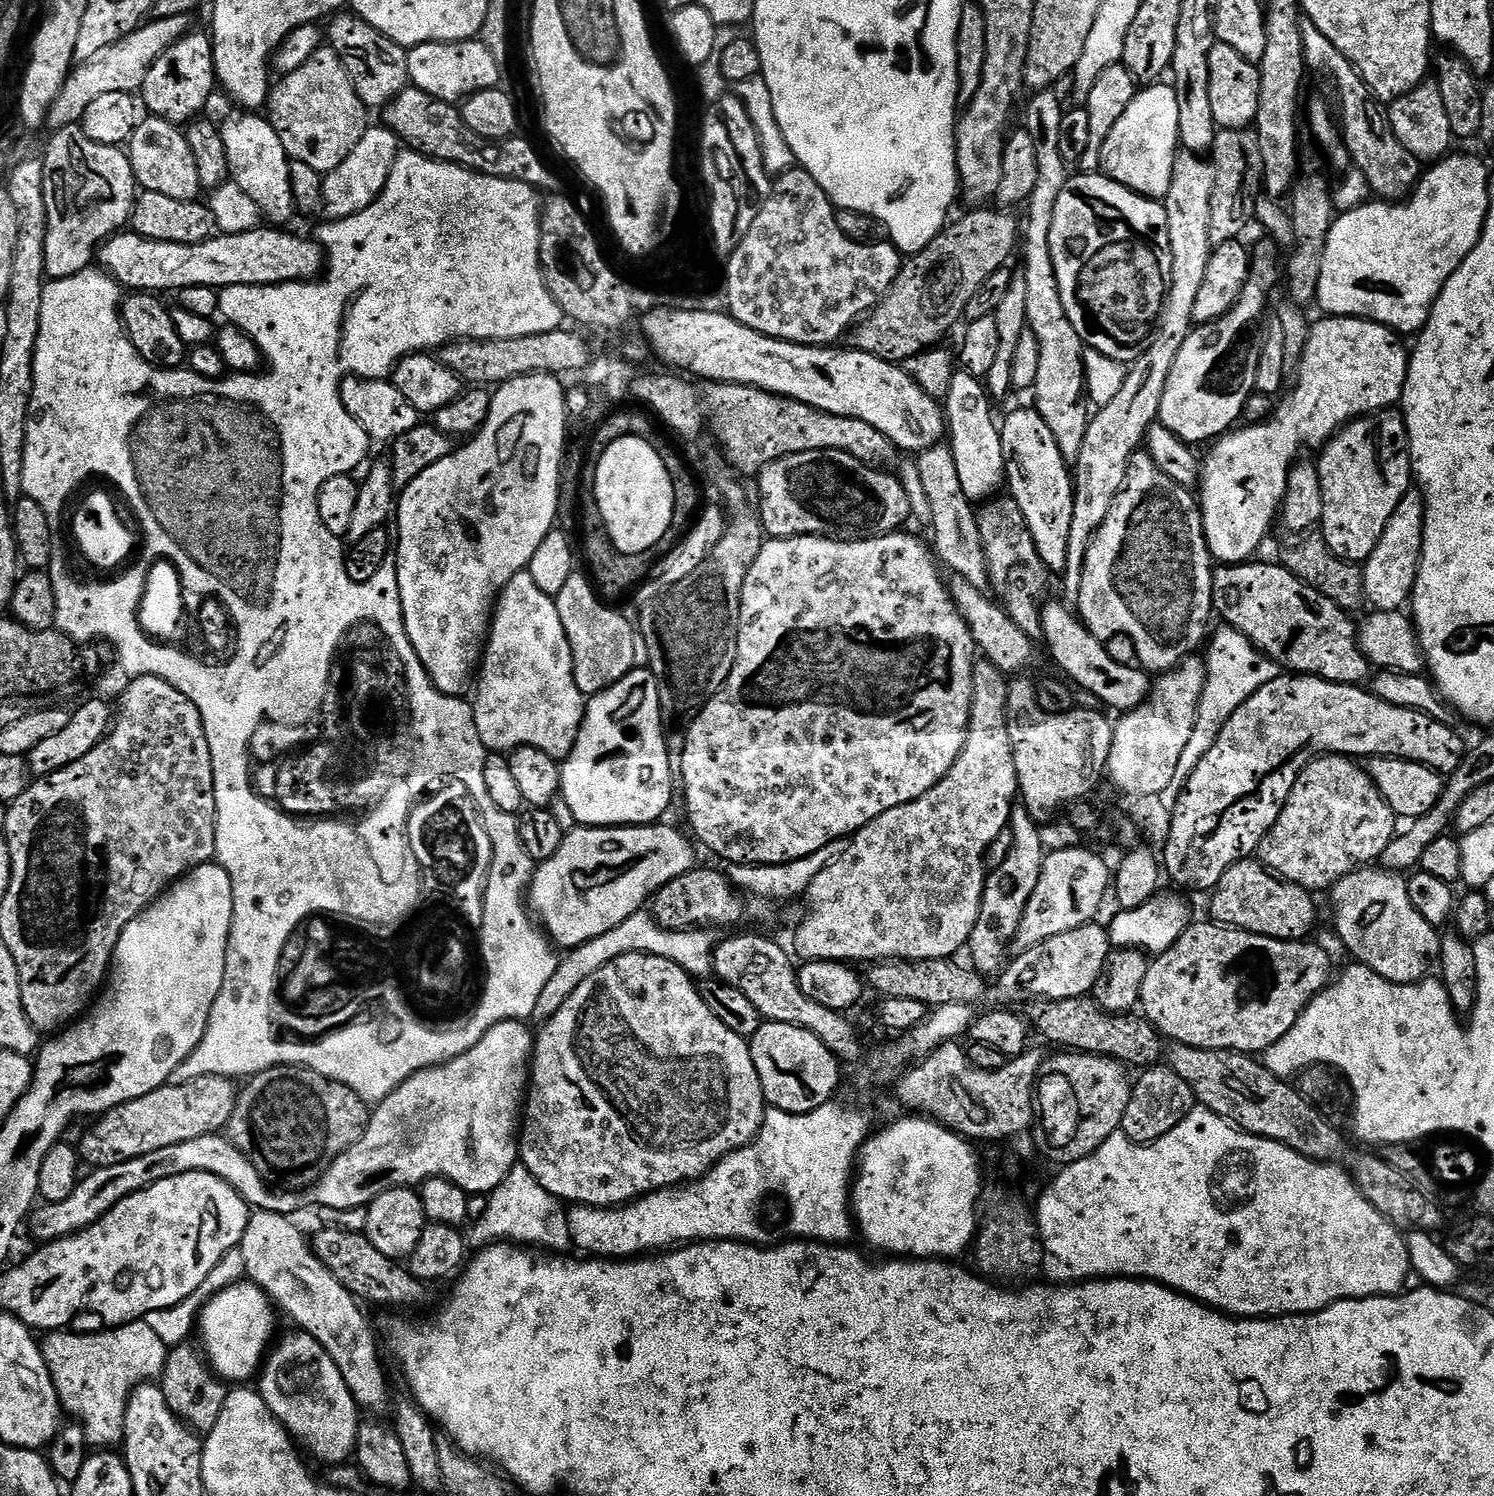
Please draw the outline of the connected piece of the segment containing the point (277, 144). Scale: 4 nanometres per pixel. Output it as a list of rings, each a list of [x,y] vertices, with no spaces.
[[[236,110],[220,124],[222,142],[226,142],[226,158],[230,162],[231,183],[242,186],[258,206],[261,217],[276,226],[284,226],[296,208],[292,193],[290,166],[292,160],[282,146],[282,138],[274,130],[271,120],[252,110]]]

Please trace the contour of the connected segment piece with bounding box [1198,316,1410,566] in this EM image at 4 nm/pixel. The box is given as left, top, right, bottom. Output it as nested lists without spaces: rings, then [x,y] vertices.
[[[1328,316],[1318,322],[1315,321],[1311,325],[1309,340],[1306,342],[1305,352],[1302,354],[1300,368],[1294,373],[1296,385],[1292,388],[1292,397],[1275,405],[1274,413],[1269,418],[1261,421],[1260,424],[1251,424],[1237,427],[1235,430],[1229,431],[1227,434],[1219,437],[1211,445],[1212,448],[1208,452],[1208,457],[1203,457],[1202,467],[1200,470],[1200,478],[1198,481],[1198,503],[1200,506],[1200,517],[1204,523],[1204,537],[1208,543],[1208,548],[1212,551],[1213,561],[1219,562],[1224,566],[1233,564],[1242,564],[1249,561],[1258,550],[1259,543],[1262,542],[1272,531],[1272,523],[1277,523],[1278,513],[1281,511],[1284,503],[1284,495],[1286,494],[1286,486],[1288,485],[1288,476],[1292,473],[1292,465],[1297,463],[1299,454],[1303,448],[1323,449],[1324,445],[1340,431],[1346,424],[1351,424],[1353,420],[1367,416],[1373,412],[1382,412],[1391,409],[1393,406],[1399,405],[1404,399],[1404,387],[1406,386],[1406,378],[1408,377],[1408,361],[1410,359],[1409,349],[1404,349],[1404,344],[1399,335],[1387,328],[1385,324],[1375,324],[1372,320],[1358,320],[1355,316]]]

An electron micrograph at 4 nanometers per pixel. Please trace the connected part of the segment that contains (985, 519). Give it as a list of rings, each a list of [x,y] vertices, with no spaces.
[[[1011,494],[989,499],[977,511],[979,533],[986,552],[988,579],[991,591],[1004,603],[1003,615],[1013,620],[1026,635],[1036,638],[1042,633],[1040,595],[1048,588],[1050,573],[1034,546],[1034,538],[1018,510],[1018,502]]]

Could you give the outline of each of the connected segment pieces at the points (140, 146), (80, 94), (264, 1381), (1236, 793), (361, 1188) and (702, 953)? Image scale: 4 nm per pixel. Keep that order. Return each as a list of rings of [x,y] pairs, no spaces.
[[[148,114],[141,119],[126,145],[128,160],[136,175],[137,185],[145,192],[166,194],[166,198],[196,200],[201,195],[198,162],[194,162],[194,150],[190,150],[187,135],[177,125]]]
[[[188,16],[149,19],[122,39],[115,40],[110,46],[100,48],[91,56],[81,59],[68,73],[58,98],[46,114],[47,127],[50,126],[49,129],[55,130],[79,125],[83,121],[86,106],[90,106],[90,102],[106,94],[139,93],[150,66],[154,66],[154,62],[158,62],[161,54],[170,46],[174,46],[174,42],[188,35],[190,31],[188,22],[190,22]]]
[[[293,1331],[289,1336],[281,1335],[267,1353],[258,1376],[260,1397],[305,1453],[327,1466],[343,1465],[356,1451],[361,1409],[356,1407],[334,1358],[308,1332]]]
[[[1281,674],[1257,690],[1225,722],[1217,741],[1185,782],[1177,806],[1170,812],[1169,836],[1162,845],[1162,868],[1167,879],[1169,876],[1177,889],[1189,893],[1215,889],[1232,864],[1249,859],[1259,849],[1264,835],[1278,822],[1278,814],[1282,814],[1294,782],[1316,757],[1329,754],[1349,758],[1397,756],[1400,760],[1424,764],[1435,772],[1451,774],[1464,761],[1466,751],[1463,738],[1452,731],[1456,730],[1426,714],[1390,706],[1390,702],[1382,702],[1363,687],[1331,684],[1318,676]]]
[[[504,1020],[485,1033],[473,1049],[445,1060],[442,1064],[422,1069],[402,1081],[396,1091],[375,1105],[368,1117],[368,1129],[362,1138],[358,1138],[358,1142],[354,1142],[354,1146],[345,1150],[338,1159],[331,1161],[325,1167],[324,1175],[307,1190],[274,1190],[273,1185],[262,1179],[258,1170],[254,1170],[254,1162],[250,1162],[250,1158],[246,1158],[246,1154],[242,1154],[242,1150],[238,1150],[238,1146],[234,1146],[227,1135],[203,1136],[190,1138],[190,1142],[178,1142],[178,1146],[154,1150],[154,1154],[142,1154],[142,1158],[130,1158],[130,1162],[122,1162],[118,1166],[89,1171],[76,1185],[74,1194],[66,1198],[66,1202],[41,1203],[31,1213],[32,1232],[40,1242],[61,1240],[101,1220],[110,1209],[118,1206],[118,1202],[122,1202],[122,1198],[141,1192],[143,1188],[149,1188],[166,1178],[191,1172],[209,1172],[222,1178],[222,1182],[238,1190],[249,1209],[283,1214],[294,1214],[292,1212],[307,1204],[316,1204],[317,1209],[330,1210],[367,1208],[374,1197],[386,1190],[419,1186],[435,1176],[444,1176],[450,1182],[462,1186],[462,1190],[469,1194],[492,1193],[518,1163],[518,1125],[526,1103],[530,1061],[534,1051],[534,1032],[526,1025],[519,1020]]]
[[[648,910],[630,914],[630,918],[626,918],[626,922],[622,922],[614,930],[610,930],[590,942],[579,944],[577,948],[571,949],[565,955],[568,956],[565,960],[563,957],[557,963],[556,973],[553,974],[546,983],[545,989],[542,990],[531,1019],[535,1022],[537,1021],[537,1025],[540,1026],[547,1024],[550,1018],[554,1018],[554,1014],[558,1014],[559,1008],[556,1007],[556,1004],[562,1007],[568,995],[583,980],[590,978],[590,974],[594,974],[602,966],[606,966],[611,960],[618,958],[622,954],[641,952],[658,958],[666,958],[670,962],[682,966],[682,970],[686,970],[689,976],[693,978],[711,977],[714,972],[712,954],[717,943],[718,936],[715,931],[702,928],[664,928],[653,918],[651,911]]]

